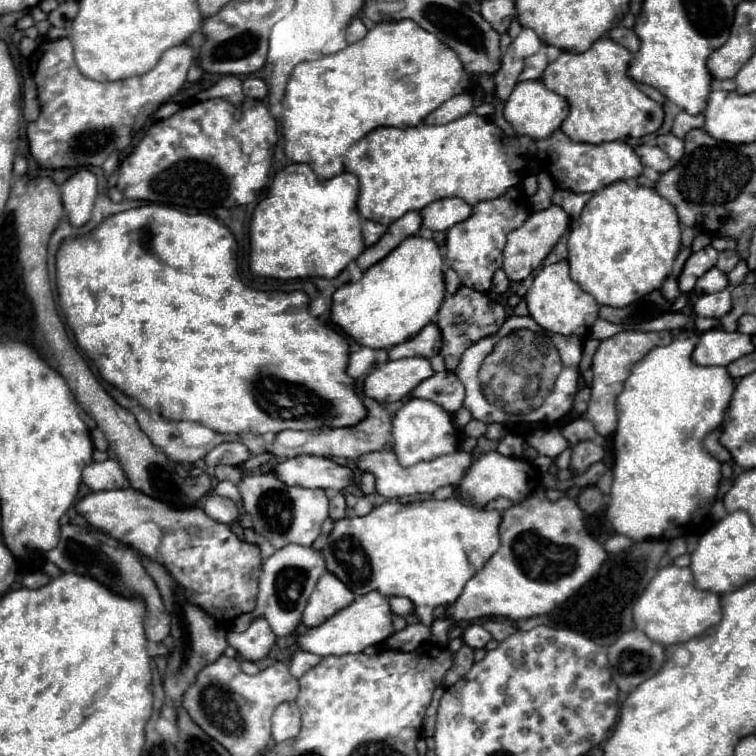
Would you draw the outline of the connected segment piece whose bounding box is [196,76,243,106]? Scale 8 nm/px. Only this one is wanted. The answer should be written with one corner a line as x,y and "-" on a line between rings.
223,76
217,84
213,84
209,90
203,90
197,94
198,101
212,98
225,98
235,106
241,106
243,102
243,82
239,76

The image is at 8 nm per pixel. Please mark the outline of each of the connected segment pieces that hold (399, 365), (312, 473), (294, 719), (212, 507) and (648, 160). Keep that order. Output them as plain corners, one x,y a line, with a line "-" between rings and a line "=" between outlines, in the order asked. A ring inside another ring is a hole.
401,358
375,366
365,378
363,394
379,404
391,404
405,398
419,382
433,376
427,358
=
295,456
273,470
287,486
343,490
355,482
351,468
323,456
=
283,702
277,706
273,714
273,740
283,742
295,738
301,730
301,718
299,708
295,702
=
209,494
207,500
205,500
205,506
203,510
217,522
223,522
223,524
231,524
237,520
239,516
239,508
233,500
229,498
223,498
223,496
217,496
217,494
=
641,144
641,146
635,148
635,154
641,158
643,166
649,166
649,168
653,168
659,174
661,172
667,172
673,166
671,158
667,158
667,154
663,150
659,150
659,146

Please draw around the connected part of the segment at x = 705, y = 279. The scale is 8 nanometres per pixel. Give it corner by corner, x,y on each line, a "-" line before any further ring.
711,268
709,272
705,272
705,274
697,280
695,290
697,290
699,294
713,294
713,292
725,290
727,286
729,286
727,274
723,274
719,268

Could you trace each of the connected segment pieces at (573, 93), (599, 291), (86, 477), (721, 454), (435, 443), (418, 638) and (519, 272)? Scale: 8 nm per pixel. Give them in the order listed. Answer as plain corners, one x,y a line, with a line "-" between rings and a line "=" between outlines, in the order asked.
599,38
581,54
563,52
543,72
543,84
569,102
569,116
561,130
573,142
599,144
625,138
641,138
653,134
663,124
663,108
659,102
643,94
625,70
631,62
631,52
611,38
=
613,182
585,204
569,240
571,278
601,306
625,308
659,290
681,250
681,226
675,206
653,188
=
115,460
93,462
83,470
83,482
89,486
91,492
99,490
117,490
125,484
125,474
=
719,428
713,430
713,432
705,438
705,450
707,450
713,458
717,458
719,462
731,462
731,454
719,444
719,436
721,436
721,430
719,430
=
411,398
405,402
395,418
393,418
393,452
399,458
401,466
413,466
415,462
421,460
433,460
443,454
455,452
457,450
457,440
455,440
455,426
451,420
451,414
445,412
441,406
429,400
419,400
=
409,624
405,630
395,632
385,644
391,650
411,652
411,650
417,650
427,638
429,638
429,626
425,626
425,624
=
549,206
541,212
533,212
521,228
513,230
507,236
507,244
503,248
503,270
507,272
507,278
513,282
521,282
535,268
539,268
543,264
543,260
547,258
547,254
557,244
557,240
565,234
567,226
569,226
569,216
565,214
565,210
561,206

